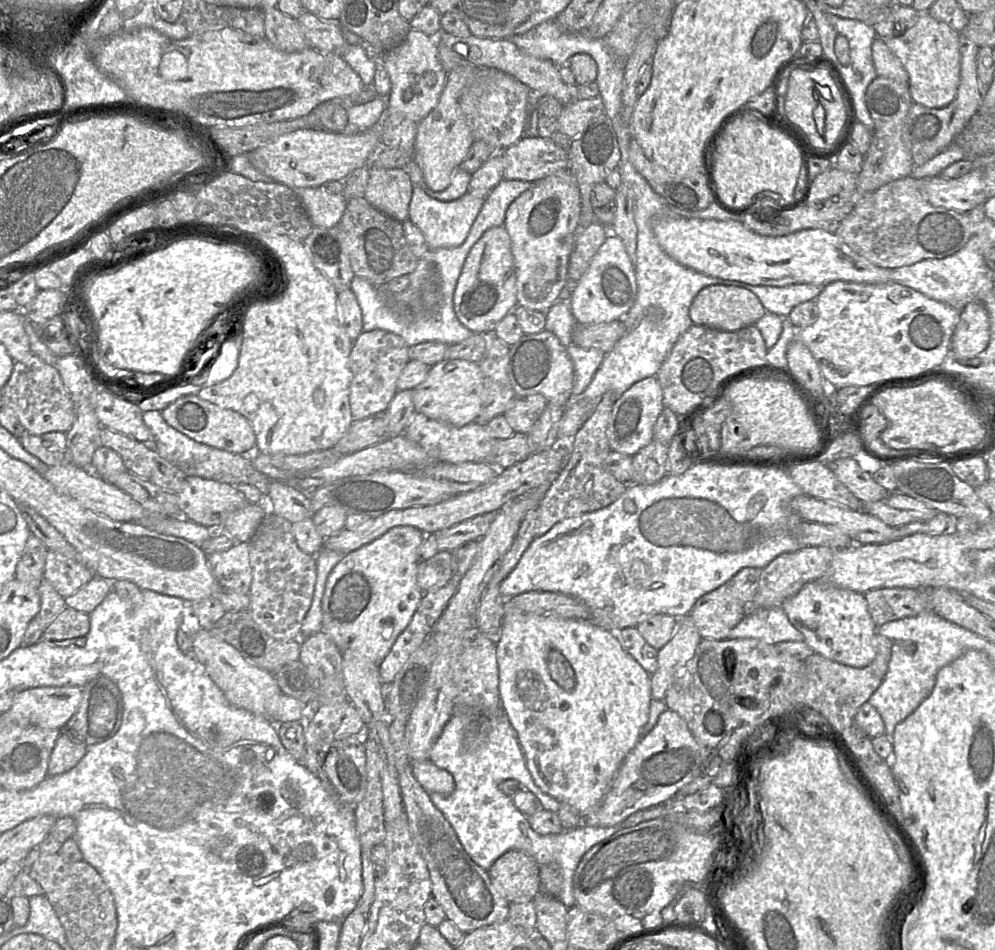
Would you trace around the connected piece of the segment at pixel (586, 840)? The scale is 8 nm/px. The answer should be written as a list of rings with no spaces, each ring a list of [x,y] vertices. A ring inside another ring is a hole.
[[[502,706],[498,713],[478,715],[476,718],[452,715],[433,744],[429,760],[449,772],[455,781],[451,794],[428,793],[430,800],[449,821],[465,851],[477,865],[488,870],[509,850],[528,854],[539,866],[556,863],[562,875],[557,898],[567,908],[576,905],[572,882],[580,860],[594,845],[613,835],[618,827],[580,826],[550,835],[540,835],[532,829],[527,817],[514,805],[512,797],[499,789],[502,781],[518,781],[539,799],[545,810],[558,813],[560,802],[543,792],[534,782],[516,732]]]

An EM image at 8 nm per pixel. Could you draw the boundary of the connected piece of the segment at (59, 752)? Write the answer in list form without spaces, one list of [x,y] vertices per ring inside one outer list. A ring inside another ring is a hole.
[[[62,730],[50,755],[48,776],[56,776],[71,770],[84,757],[87,747]]]

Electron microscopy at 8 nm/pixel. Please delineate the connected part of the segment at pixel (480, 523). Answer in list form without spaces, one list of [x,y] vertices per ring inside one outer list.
[[[482,514],[435,533],[439,551],[453,552],[461,545],[478,541],[488,531],[494,514]]]

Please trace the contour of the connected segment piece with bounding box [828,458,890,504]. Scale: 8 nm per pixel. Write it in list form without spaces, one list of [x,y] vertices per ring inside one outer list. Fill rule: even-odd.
[[[841,458],[828,464],[837,479],[842,482],[864,504],[882,500],[890,493],[861,469],[854,458]]]

